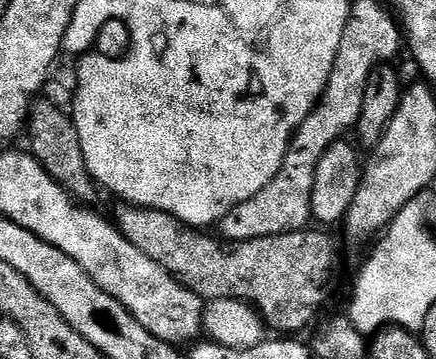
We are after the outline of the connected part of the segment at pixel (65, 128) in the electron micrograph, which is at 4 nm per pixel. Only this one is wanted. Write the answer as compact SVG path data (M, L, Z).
M44 100L33 103L29 109L27 138L29 134L28 153L43 164L45 171L65 189L69 197L82 203L93 204L99 195L99 187L93 181L83 156L83 144L79 144L79 132L75 128L70 111L64 106L56 106Z

